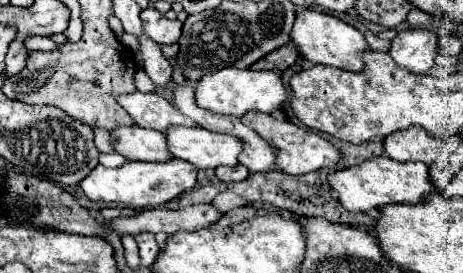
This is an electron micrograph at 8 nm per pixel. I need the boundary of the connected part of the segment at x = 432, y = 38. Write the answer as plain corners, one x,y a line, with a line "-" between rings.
426,29
400,31
388,53
398,67
404,67
414,75
428,75
428,71
436,67
438,35

